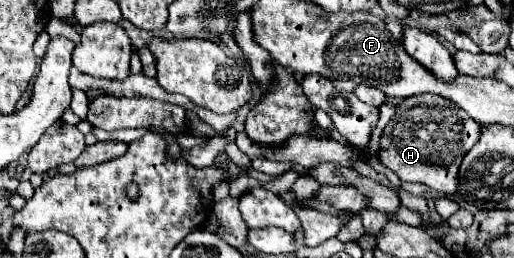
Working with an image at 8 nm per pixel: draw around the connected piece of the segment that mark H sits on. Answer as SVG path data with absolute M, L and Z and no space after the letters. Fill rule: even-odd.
M418 94L406 98L388 126L384 128L382 134L382 150L380 150L380 160L402 180L402 182L420 182L426 184L442 194L454 194L458 190L458 166L460 160L466 156L466 150L470 150L478 138L480 138L480 124L476 124L462 108L454 106L448 98L434 96L434 94Z

